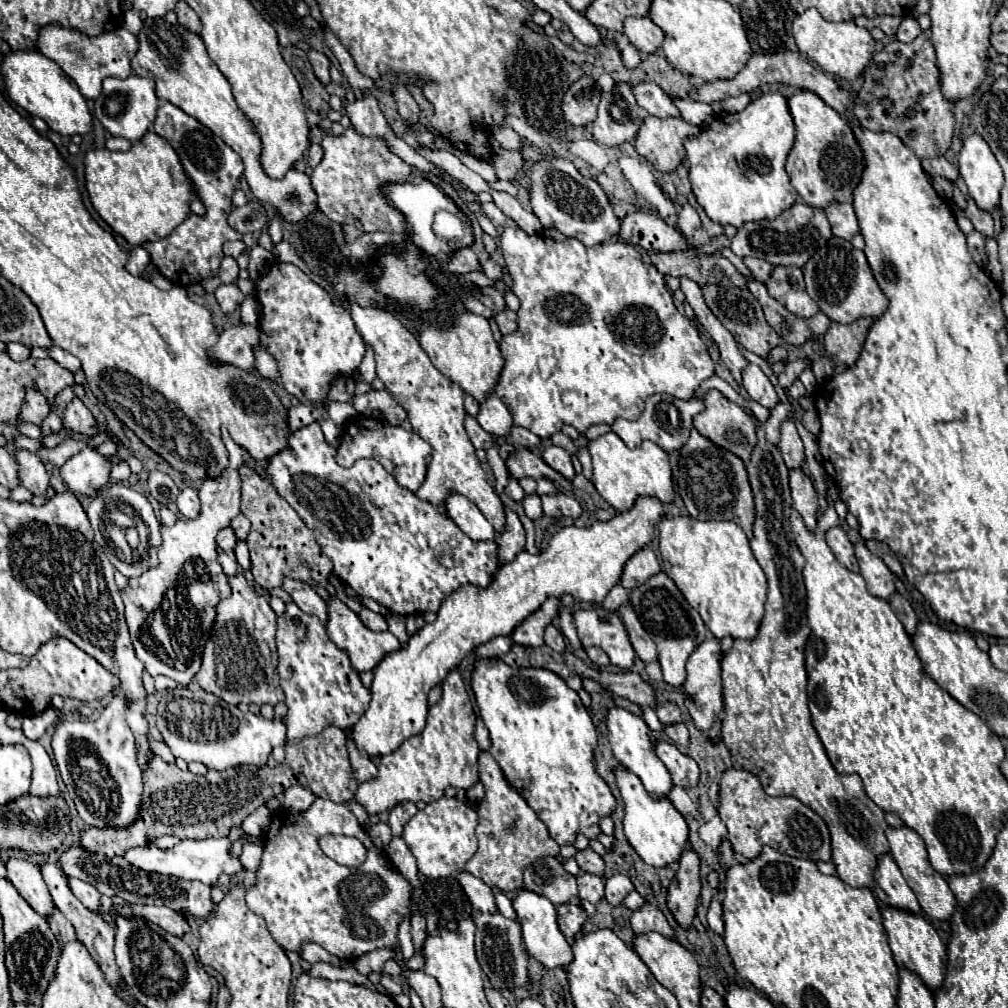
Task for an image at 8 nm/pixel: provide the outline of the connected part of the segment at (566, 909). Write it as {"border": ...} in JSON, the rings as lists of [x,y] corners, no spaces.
{"border":[[[572,900],[572,902],[566,902],[566,904],[558,904],[556,910],[558,910],[558,926],[560,926],[562,934],[566,938],[574,938],[584,926],[586,910],[580,906],[578,900]]]}

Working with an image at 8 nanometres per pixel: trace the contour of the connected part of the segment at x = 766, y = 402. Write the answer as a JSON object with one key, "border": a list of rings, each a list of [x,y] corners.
{"border":[[[748,364],[744,368],[742,386],[746,388],[746,392],[750,394],[752,400],[756,400],[758,404],[762,404],[766,408],[774,408],[780,400],[772,382],[768,380],[768,376],[756,364]]]}

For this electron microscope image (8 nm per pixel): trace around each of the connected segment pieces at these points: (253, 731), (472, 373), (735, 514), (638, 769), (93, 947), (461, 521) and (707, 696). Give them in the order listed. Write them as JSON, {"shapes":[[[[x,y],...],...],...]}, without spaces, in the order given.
{"shapes":[[[[200,688],[198,696],[178,698],[174,692],[166,692],[158,704],[156,714],[158,730],[174,756],[186,762],[202,762],[206,768],[224,770],[238,764],[264,766],[274,746],[284,746],[286,724],[282,718],[266,720],[260,714],[242,712],[238,706],[208,694]]],[[[468,310],[458,312],[454,324],[450,328],[424,326],[418,332],[418,342],[422,350],[430,356],[432,364],[450,380],[458,382],[464,392],[472,394],[478,402],[484,400],[484,394],[492,392],[496,386],[496,378],[504,366],[504,358],[498,350],[498,344],[492,338],[490,324],[486,318],[472,314]]],[[[696,430],[690,432],[688,442],[678,452],[678,490],[690,516],[698,520],[732,520],[748,538],[752,538],[754,500],[744,462],[732,452],[700,436]]],[[[614,706],[608,710],[608,716],[606,716],[606,728],[608,728],[608,740],[610,740],[610,748],[614,752],[614,756],[618,758],[618,762],[628,768],[630,772],[634,772],[644,788],[652,794],[652,798],[662,798],[670,792],[672,788],[672,778],[666,770],[666,766],[658,760],[656,752],[654,752],[654,746],[652,746],[652,740],[650,740],[650,728],[646,726],[644,718],[626,710],[626,708],[620,708],[620,706]]],[[[42,864],[40,866],[40,872],[42,872],[42,878],[52,894],[52,900],[54,900],[54,906],[72,922],[72,926],[76,928],[76,936],[80,938],[80,942],[84,942],[84,946],[88,948],[88,952],[92,954],[92,958],[96,958],[98,966],[104,970],[108,982],[122,982],[122,974],[118,970],[118,964],[116,964],[116,958],[114,958],[114,930],[108,922],[104,922],[98,914],[94,914],[92,910],[84,908],[82,902],[72,894],[72,890],[68,888],[68,882],[66,882],[66,876],[62,874],[62,870],[56,866],[56,864]]],[[[450,492],[446,498],[446,510],[448,510],[448,516],[456,522],[456,526],[464,530],[472,540],[492,540],[494,538],[492,524],[484,518],[478,506],[470,502],[466,496],[458,492]]],[[[716,638],[704,640],[700,646],[696,646],[686,662],[688,678],[684,682],[684,696],[686,696],[684,704],[690,712],[696,728],[700,728],[700,730],[708,730],[712,726],[712,722],[724,710],[724,696],[722,696],[724,688],[722,688],[722,678],[720,678],[720,672],[722,672],[720,664],[722,664],[722,650],[720,650],[720,642]]]]}

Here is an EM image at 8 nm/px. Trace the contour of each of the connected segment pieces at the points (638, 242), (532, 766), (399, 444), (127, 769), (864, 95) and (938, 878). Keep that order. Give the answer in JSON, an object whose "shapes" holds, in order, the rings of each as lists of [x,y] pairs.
{"shapes":[[[[642,210],[630,212],[620,218],[618,236],[632,246],[640,246],[644,250],[654,252],[672,252],[690,246],[690,242],[684,240],[684,236],[674,226],[668,226],[662,218]]],[[[478,658],[472,670],[472,690],[480,718],[490,732],[490,754],[500,764],[510,786],[536,810],[552,838],[564,846],[582,832],[588,840],[600,834],[600,816],[610,816],[616,800],[596,774],[596,728],[582,700],[566,682],[542,668],[508,668],[500,658]]],[[[358,418],[344,430],[342,442],[338,446],[336,462],[340,466],[352,466],[358,458],[374,458],[396,478],[400,486],[416,492],[426,478],[426,470],[432,460],[430,450],[432,450],[430,444],[424,442],[416,432],[404,430],[402,426],[384,424],[376,418]]],[[[116,694],[110,702],[110,708],[102,712],[98,720],[76,720],[76,722],[58,722],[52,734],[52,750],[60,770],[60,776],[66,784],[66,790],[78,810],[78,816],[90,826],[128,826],[136,820],[136,810],[140,808],[142,794],[142,770],[136,762],[136,736],[132,734],[126,722],[127,702],[124,696]]],[[[924,32],[914,42],[890,42],[874,54],[864,72],[864,84],[854,102],[854,114],[860,126],[874,132],[892,132],[910,146],[920,158],[946,154],[954,134],[954,104],[940,92],[940,70],[930,36]]],[[[888,826],[888,830],[886,830],[886,838],[890,842],[890,854],[892,854],[894,862],[898,864],[904,880],[908,882],[908,886],[916,894],[918,904],[924,910],[924,914],[928,914],[932,918],[938,918],[938,920],[948,920],[952,916],[952,912],[954,912],[956,898],[954,898],[952,890],[948,888],[946,880],[942,878],[942,874],[932,870],[932,866],[930,866],[930,862],[926,858],[928,854],[926,854],[924,840],[912,828],[892,828],[892,826]]]]}

